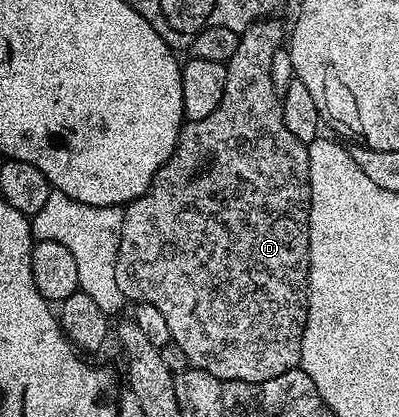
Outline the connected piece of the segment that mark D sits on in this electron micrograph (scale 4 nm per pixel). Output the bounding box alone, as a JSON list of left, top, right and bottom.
[117,17,311,383]

